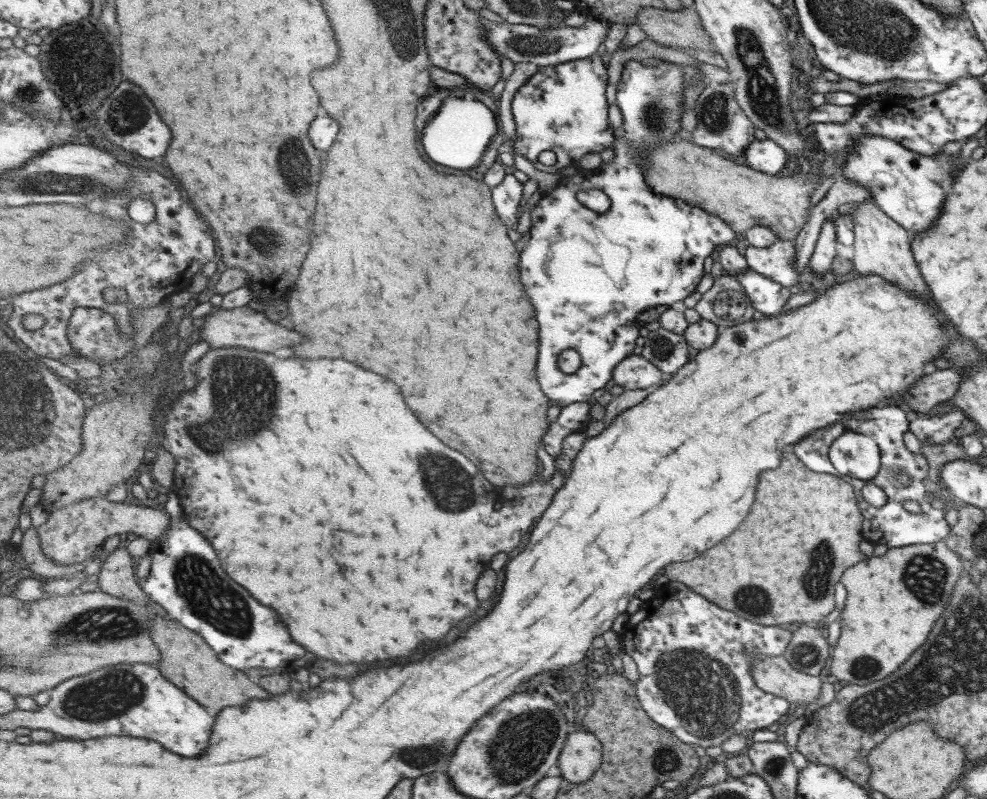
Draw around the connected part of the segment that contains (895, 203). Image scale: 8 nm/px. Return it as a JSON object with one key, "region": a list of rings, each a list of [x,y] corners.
{"region":[[[861,135],[854,140],[854,145],[844,155],[841,173],[849,183],[865,187],[870,192],[870,200],[883,214],[894,220],[911,236],[913,232],[924,232],[934,224],[946,196],[951,191],[953,178],[966,165],[961,155],[925,156],[904,149],[898,142],[875,135]]]}

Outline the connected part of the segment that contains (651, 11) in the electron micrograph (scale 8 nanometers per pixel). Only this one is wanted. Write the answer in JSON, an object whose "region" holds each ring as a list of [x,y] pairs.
{"region":[[[644,7],[636,23],[656,44],[679,49],[715,50],[695,7],[678,11]]]}

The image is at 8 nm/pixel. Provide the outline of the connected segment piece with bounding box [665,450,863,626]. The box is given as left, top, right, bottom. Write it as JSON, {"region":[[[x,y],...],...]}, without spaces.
{"region":[[[789,450],[781,456],[777,470],[765,470],[761,474],[757,502],[753,502],[745,526],[695,560],[666,566],[665,576],[672,583],[685,584],[719,607],[740,616],[745,614],[745,619],[753,618],[753,622],[765,626],[787,626],[792,622],[815,625],[833,610],[833,586],[839,582],[841,572],[861,561],[858,544],[862,539],[862,522],[853,488],[847,479],[807,470]]]}

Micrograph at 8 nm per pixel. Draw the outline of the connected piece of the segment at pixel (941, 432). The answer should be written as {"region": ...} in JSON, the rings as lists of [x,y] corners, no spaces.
{"region":[[[951,411],[942,416],[913,417],[908,422],[908,431],[917,440],[927,445],[941,445],[953,440],[953,431],[967,418],[961,411]]]}

